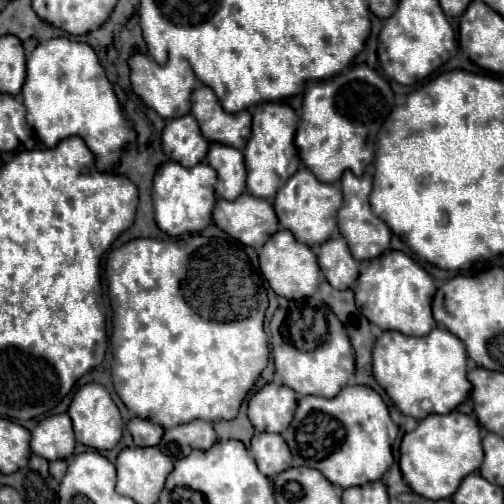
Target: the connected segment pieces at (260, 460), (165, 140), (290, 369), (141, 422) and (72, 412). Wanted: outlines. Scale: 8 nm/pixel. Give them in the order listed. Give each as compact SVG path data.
M256 433L252 437L250 453L258 465L258 469L266 477L274 477L282 473L284 469L292 467L292 453L282 439L282 435L276 433Z
M184 115L166 123L164 133L162 133L162 149L172 161L180 161L180 165L192 167L192 165L198 165L206 157L208 141L202 137L200 127L196 125L196 119L192 115Z
M330 310L325 311L328 327L328 343L324 347L316 347L312 351L296 349L294 345L286 343L280 335L280 313L276 313L270 321L272 333L272 359L276 367L276 375L282 379L284 385L294 389L298 395L318 395L318 397L336 397L340 389L348 383L348 377L354 373L354 353L346 332L345 325Z
M130 419L128 423L128 431L132 433L134 437L134 443L138 447L150 447L150 445L158 445L162 435L164 435L164 429L160 425L154 425L152 421L146 421L146 419Z
M86 383L84 387L80 387L70 403L68 415L74 423L74 433L76 433L78 443L98 449L98 451L114 449L118 445L118 441L122 437L122 417L120 417L116 403L110 397L110 393L102 385Z

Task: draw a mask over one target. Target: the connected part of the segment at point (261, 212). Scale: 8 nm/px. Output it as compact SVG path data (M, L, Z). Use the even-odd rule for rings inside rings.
M242 193L234 201L218 199L214 207L216 225L230 237L250 247L262 247L278 231L278 217L266 199Z

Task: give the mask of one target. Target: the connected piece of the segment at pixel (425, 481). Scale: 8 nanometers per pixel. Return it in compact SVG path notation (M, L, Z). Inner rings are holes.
M452 411L448 415L428 415L424 417L418 427L404 435L400 443L400 469L408 485L414 493L438 501L450 499L460 481L468 475L478 471L482 465L484 451L480 439L480 425L474 417L464 415L460 411Z

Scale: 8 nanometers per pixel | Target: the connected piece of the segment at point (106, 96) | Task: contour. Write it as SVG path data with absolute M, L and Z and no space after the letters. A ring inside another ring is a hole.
M68 37L38 43L26 61L22 99L28 111L28 125L46 147L56 147L66 137L82 137L96 157L98 171L114 171L124 147L136 139L134 125L126 121L112 83L88 43Z

